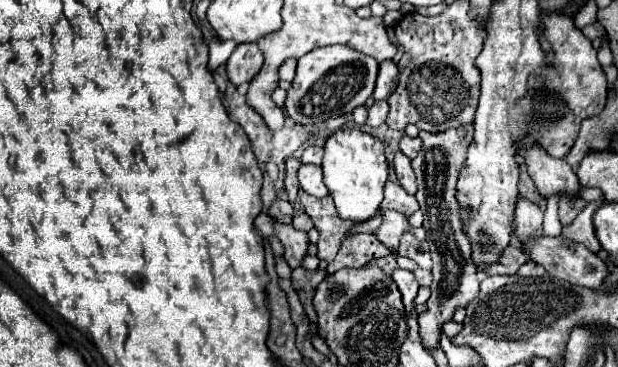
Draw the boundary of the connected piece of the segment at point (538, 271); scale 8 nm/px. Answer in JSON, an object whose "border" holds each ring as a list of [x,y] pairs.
{"border":[[[527,260],[519,270],[517,274],[521,277],[540,277],[545,273],[545,269],[542,266],[535,266],[533,260]]]}

